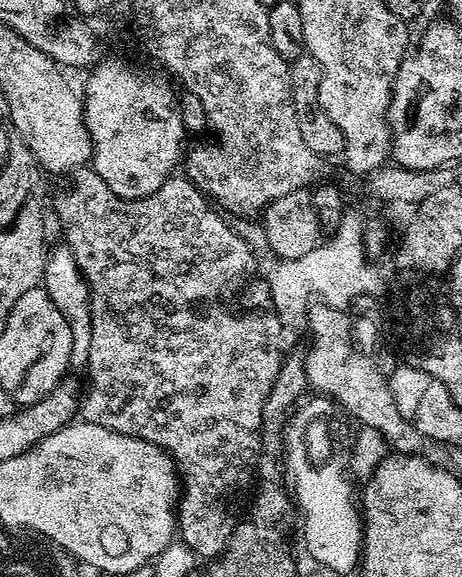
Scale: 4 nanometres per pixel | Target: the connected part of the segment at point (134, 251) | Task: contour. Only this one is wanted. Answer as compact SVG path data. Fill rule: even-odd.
M82 167L73 170L71 174L73 182L69 185L69 190L66 193L61 193L57 197L57 221L61 224L61 233L63 236L64 244L68 245L71 252L75 255L75 263L81 272L81 278L87 283L91 294L89 306L91 307L91 347L89 348L89 363L87 372L89 372L89 386L84 386L83 392L79 397L79 417L80 420L87 423L95 423L99 427L107 427L112 433L119 435L127 435L135 439L141 439L147 443L151 443L155 447L162 449L164 453L169 454L173 459L174 465L177 466L179 474L179 500L177 502L177 528L176 532L179 534L179 541L196 554L198 558L209 557L208 559L220 558L224 553L226 547L229 545L231 535L235 531L235 527L239 524L237 517L241 513L241 500L245 497L245 492L250 489L255 481L255 470L259 464L261 456L261 416L263 415L263 407L265 401L269 397L269 392L273 389L275 379L281 370L281 363L283 360L283 348L280 339L280 323L279 315L276 313L275 303L272 302L271 291L268 290L268 283L263 278L257 276L255 255L251 247L240 237L236 228L232 224L228 225L223 218L222 214L211 204L208 197L205 196L201 190L195 188L192 181L184 175L174 175L166 179L163 187L159 187L159 191L155 191L146 197L140 197L137 201L128 201L119 195L115 195L115 191L111 191L111 187L107 187L107 183L103 183L103 179L99 179L99 175L91 167Z

